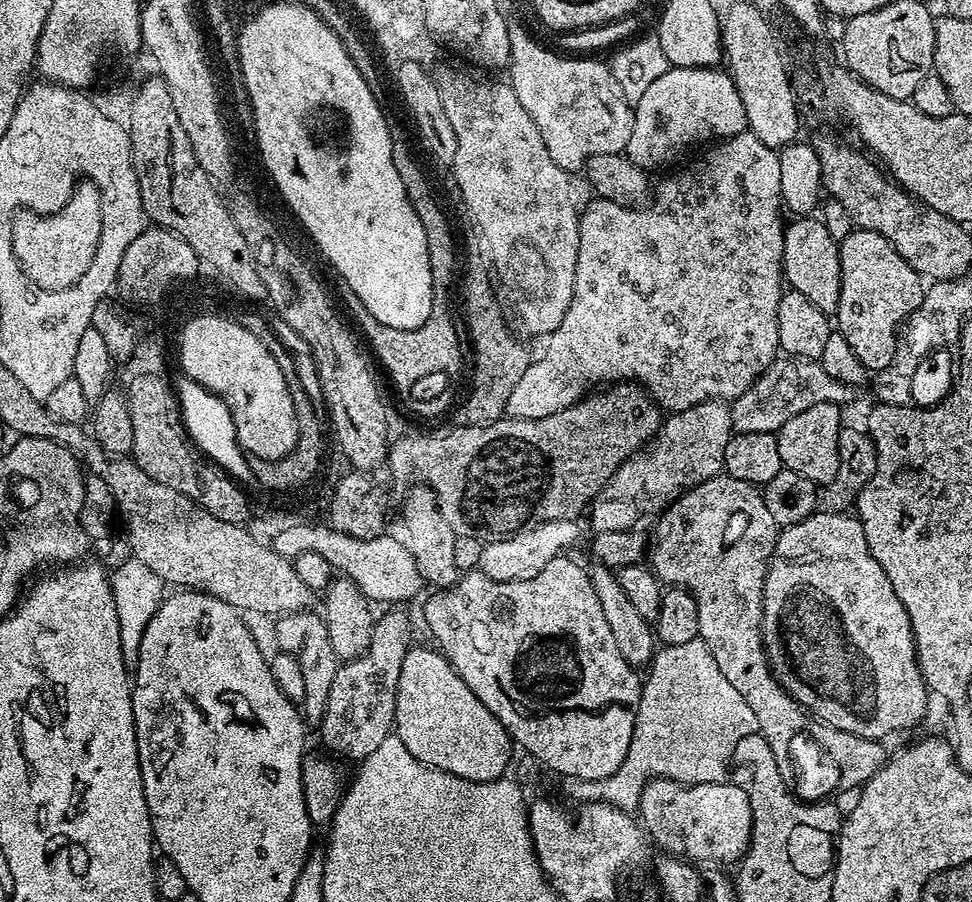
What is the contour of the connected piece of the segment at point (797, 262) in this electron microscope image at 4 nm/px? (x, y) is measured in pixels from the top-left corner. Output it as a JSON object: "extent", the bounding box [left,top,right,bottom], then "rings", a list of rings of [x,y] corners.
{"extent":[784,218,840,313],"rings":[[[796,218],[784,229],[784,280],[793,292],[814,302],[818,310],[835,313],[840,297],[840,246],[830,238],[823,219]]]}

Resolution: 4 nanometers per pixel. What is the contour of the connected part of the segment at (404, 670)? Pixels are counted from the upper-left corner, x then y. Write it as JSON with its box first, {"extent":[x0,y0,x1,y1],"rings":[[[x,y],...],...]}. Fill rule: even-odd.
{"extent":[394,646,514,782],"rings":[[[432,646],[409,647],[402,659],[397,694],[399,705],[394,732],[418,762],[470,782],[490,782],[507,773],[504,771],[514,749],[508,731],[478,702],[474,690],[462,682],[443,652]]]}

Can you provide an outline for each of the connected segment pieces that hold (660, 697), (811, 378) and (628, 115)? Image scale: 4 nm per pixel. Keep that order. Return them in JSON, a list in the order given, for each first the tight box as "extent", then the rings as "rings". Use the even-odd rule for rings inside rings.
[{"extent":[575,638,757,814],"rings":[[[698,638],[690,642],[663,645],[653,655],[650,663],[647,665],[646,671],[648,671],[648,676],[646,672],[646,679],[643,681],[640,690],[640,705],[636,708],[636,725],[634,726],[634,734],[630,742],[630,750],[622,762],[622,766],[618,766],[618,770],[614,774],[610,774],[610,778],[606,778],[605,780],[581,780],[575,785],[577,794],[581,796],[579,798],[581,801],[591,802],[593,800],[602,800],[605,804],[632,814],[639,809],[642,790],[647,786],[649,780],[655,780],[657,778],[662,780],[677,780],[680,784],[725,783],[729,779],[728,763],[733,763],[738,742],[742,742],[742,738],[746,738],[746,734],[757,731],[754,710],[750,710],[750,706],[746,706],[746,698],[742,698],[742,694],[738,694],[738,690],[734,690],[734,686],[730,686],[729,680],[722,675],[722,670],[718,670],[718,662],[714,662],[714,654],[710,654],[710,650]]]},{"extent":[729,358,853,434],"rings":[[[777,358],[760,377],[752,383],[737,400],[731,401],[729,407],[730,422],[733,433],[766,434],[779,432],[794,414],[810,410],[822,402],[847,406],[852,400],[853,389],[849,385],[830,378],[826,370],[815,360],[798,360],[795,358]]]},{"extent":[508,22,670,172],"rings":[[[515,22],[509,23],[508,32],[510,46],[509,83],[526,112],[531,115],[535,125],[538,126],[555,164],[564,171],[574,172],[579,167],[580,169],[585,167],[587,162],[595,156],[623,153],[627,146],[624,140],[628,140],[626,136],[630,136],[631,131],[634,130],[635,109],[631,102],[642,98],[642,94],[646,94],[647,88],[656,79],[662,78],[662,74],[666,74],[670,67],[657,37],[652,34],[649,36],[641,35],[639,38],[625,43],[619,49],[621,52],[612,60],[611,72],[604,63],[590,60],[594,58],[574,59],[561,53],[554,55],[552,51],[536,42],[522,25],[515,24]],[[588,82],[594,90],[589,90]]]}]

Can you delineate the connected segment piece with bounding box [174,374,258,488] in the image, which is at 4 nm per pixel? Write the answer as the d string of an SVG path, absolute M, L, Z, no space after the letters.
M182 374L178 378L174 382L174 387L180 397L180 413L183 414L184 428L191 434L192 440L209 461L223 468L238 484L246 488L257 487L257 479L249 468L249 457L237 442L237 430L229 408L216 395L206 391L202 385L188 376Z

